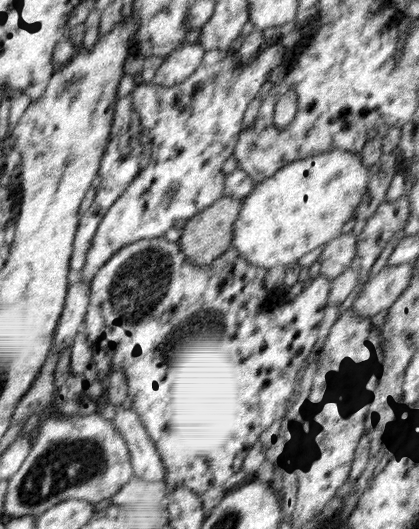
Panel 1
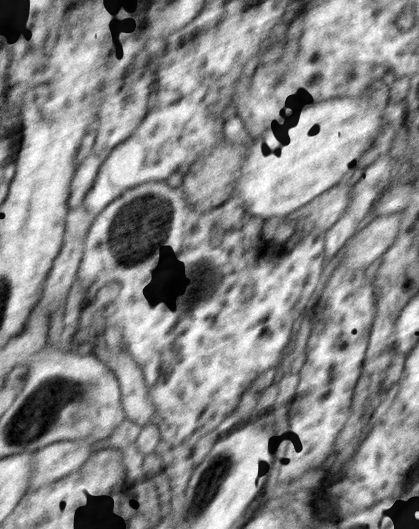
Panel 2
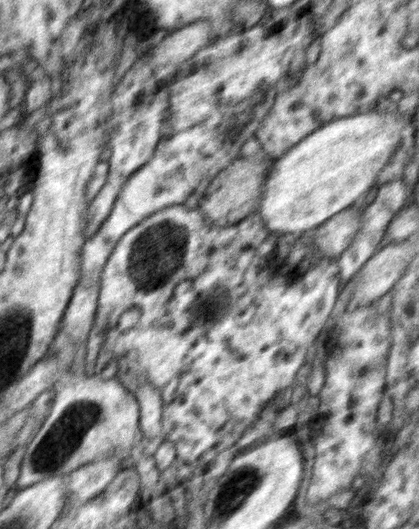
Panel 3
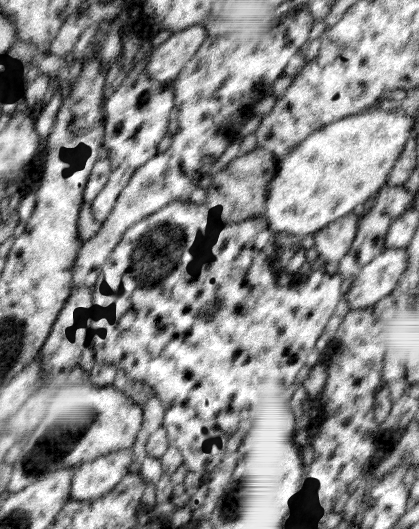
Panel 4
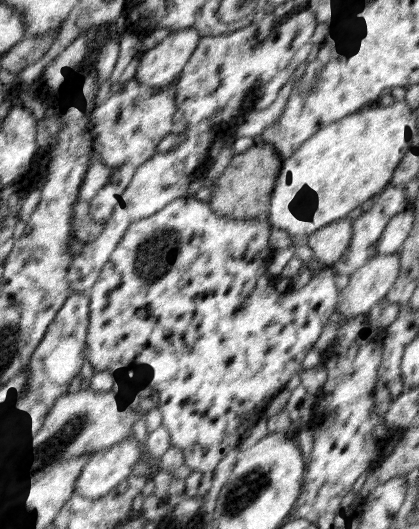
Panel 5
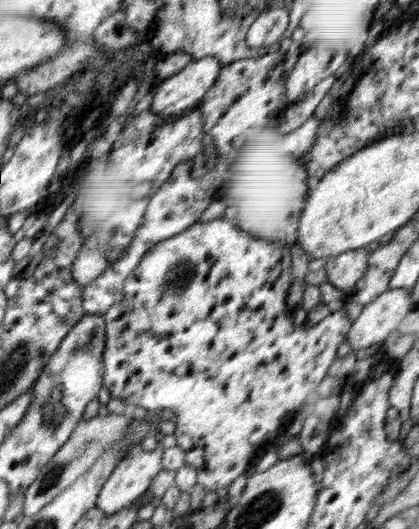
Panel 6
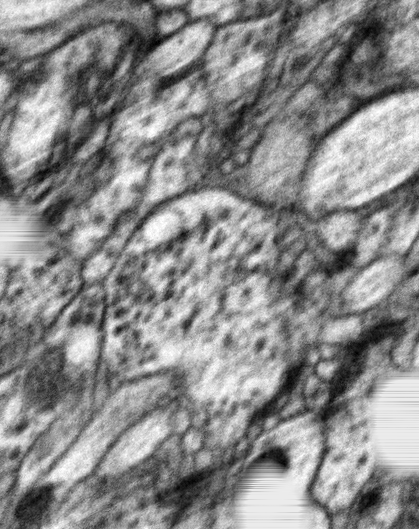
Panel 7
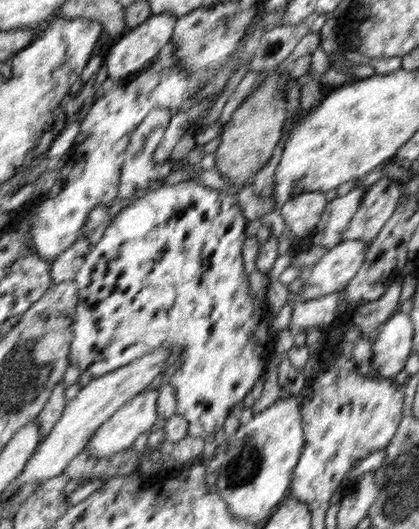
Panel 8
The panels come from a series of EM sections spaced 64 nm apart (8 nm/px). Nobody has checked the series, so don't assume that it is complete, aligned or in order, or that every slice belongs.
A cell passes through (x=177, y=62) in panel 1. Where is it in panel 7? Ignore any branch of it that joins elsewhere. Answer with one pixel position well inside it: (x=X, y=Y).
(x=177, y=55)

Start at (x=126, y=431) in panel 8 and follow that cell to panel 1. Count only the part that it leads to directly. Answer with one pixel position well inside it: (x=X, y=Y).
(x=58, y=525)

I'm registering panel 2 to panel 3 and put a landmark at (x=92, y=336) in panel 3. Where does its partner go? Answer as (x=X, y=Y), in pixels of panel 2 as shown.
(x=69, y=311)

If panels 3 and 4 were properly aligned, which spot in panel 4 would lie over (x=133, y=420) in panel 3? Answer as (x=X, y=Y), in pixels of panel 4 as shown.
(x=135, y=424)

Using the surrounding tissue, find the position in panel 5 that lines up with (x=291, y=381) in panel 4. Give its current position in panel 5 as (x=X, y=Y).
(x=291, y=381)

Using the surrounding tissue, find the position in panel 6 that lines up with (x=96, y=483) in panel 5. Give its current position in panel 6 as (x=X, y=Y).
(x=111, y=499)

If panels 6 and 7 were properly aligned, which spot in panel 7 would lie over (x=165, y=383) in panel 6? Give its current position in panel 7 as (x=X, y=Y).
(x=165, y=344)

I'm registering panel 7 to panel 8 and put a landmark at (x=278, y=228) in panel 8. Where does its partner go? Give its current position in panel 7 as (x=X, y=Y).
(x=310, y=244)

